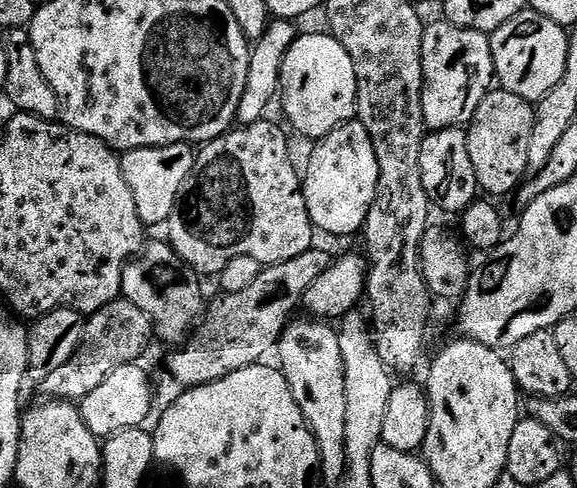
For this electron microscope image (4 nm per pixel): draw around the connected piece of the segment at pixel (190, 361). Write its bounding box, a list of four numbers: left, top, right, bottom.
[167,247,332,387]

